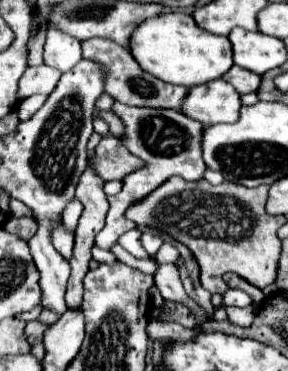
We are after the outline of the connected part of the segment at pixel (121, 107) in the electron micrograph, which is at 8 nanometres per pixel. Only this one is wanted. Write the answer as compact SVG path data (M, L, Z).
M114 102L112 112L124 122L124 134L120 136L120 142L134 156L142 158L146 162L146 166L142 170L128 174L122 180L124 186L116 196L108 196L110 210L108 210L106 226L102 228L102 232L98 232L98 238L94 238L94 244L102 250L110 250L116 244L116 240L120 238L120 234L136 228L134 222L124 218L124 210L130 204L142 200L146 194L156 190L170 176L182 176L184 180L200 180L206 170L206 164L202 160L202 148L200 148L200 140L202 140L202 124L200 122L186 118L178 110L136 108L136 106L126 106L120 102Z

